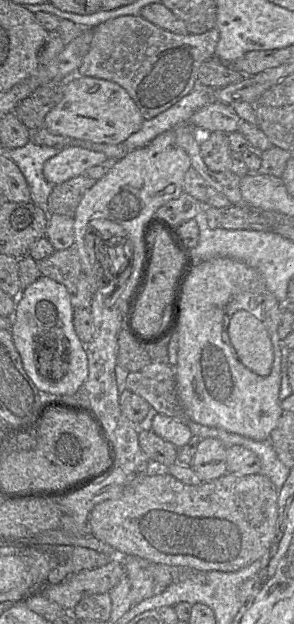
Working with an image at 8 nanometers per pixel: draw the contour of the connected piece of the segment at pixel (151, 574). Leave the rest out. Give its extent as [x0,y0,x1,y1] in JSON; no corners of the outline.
[121,556,190,606]

